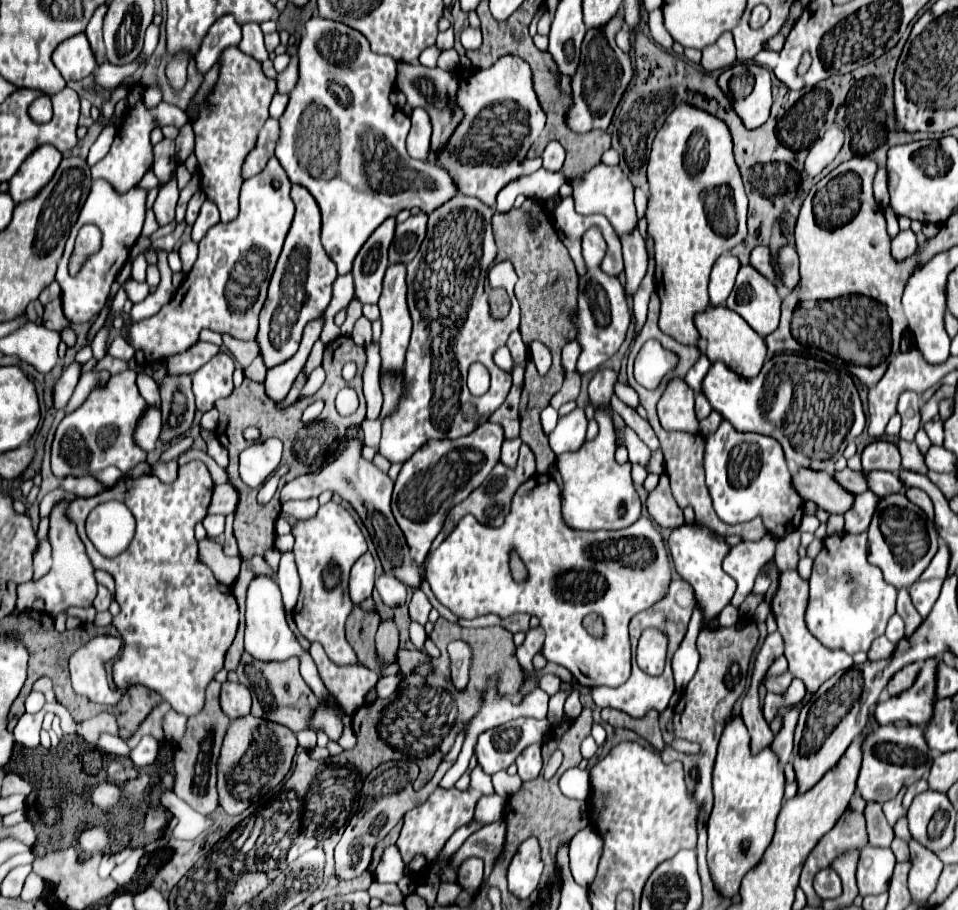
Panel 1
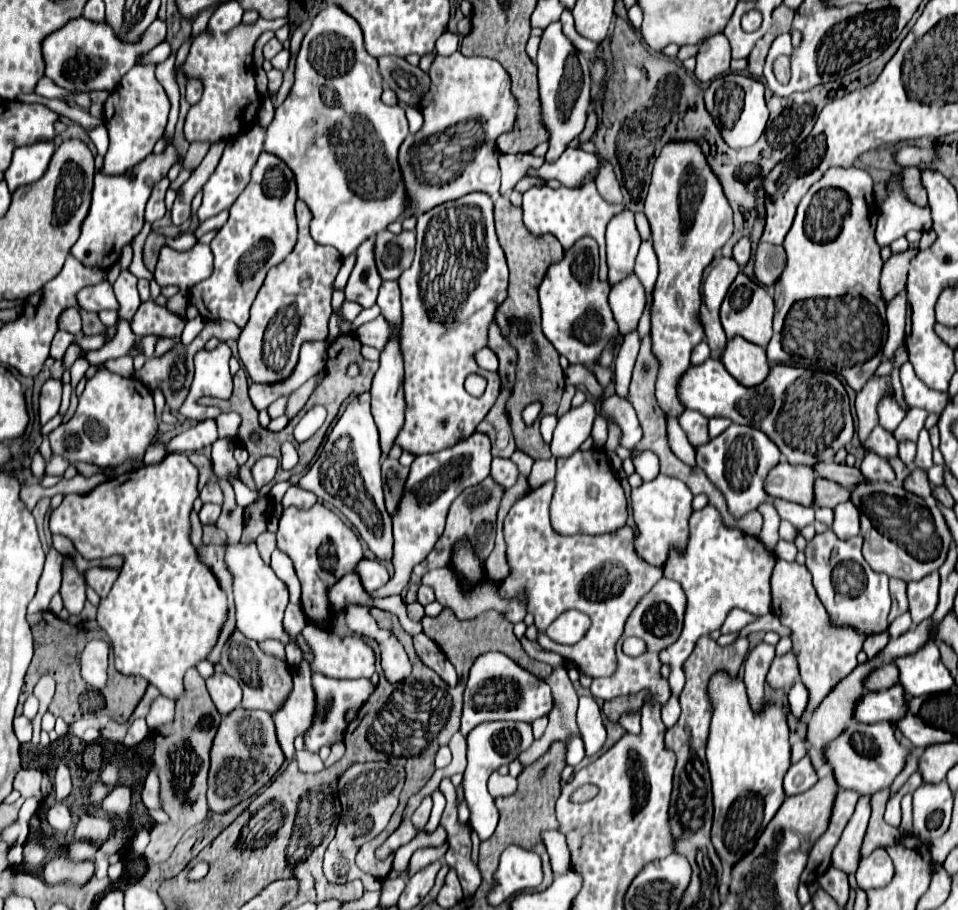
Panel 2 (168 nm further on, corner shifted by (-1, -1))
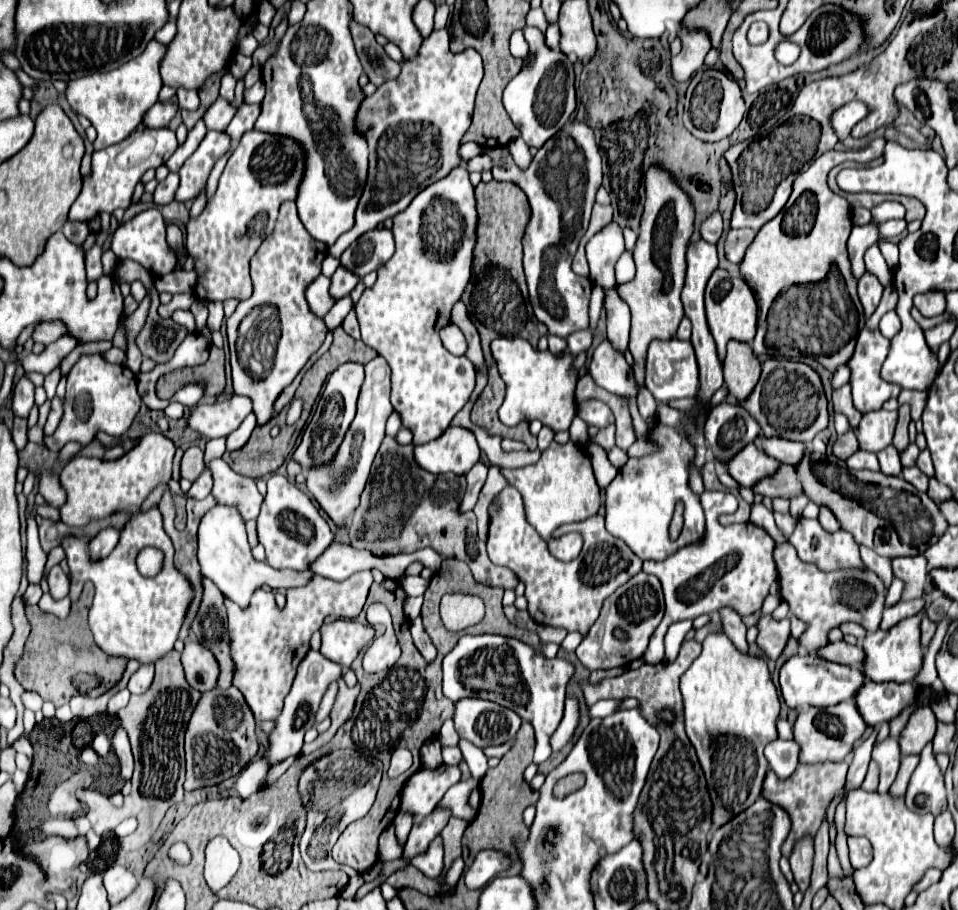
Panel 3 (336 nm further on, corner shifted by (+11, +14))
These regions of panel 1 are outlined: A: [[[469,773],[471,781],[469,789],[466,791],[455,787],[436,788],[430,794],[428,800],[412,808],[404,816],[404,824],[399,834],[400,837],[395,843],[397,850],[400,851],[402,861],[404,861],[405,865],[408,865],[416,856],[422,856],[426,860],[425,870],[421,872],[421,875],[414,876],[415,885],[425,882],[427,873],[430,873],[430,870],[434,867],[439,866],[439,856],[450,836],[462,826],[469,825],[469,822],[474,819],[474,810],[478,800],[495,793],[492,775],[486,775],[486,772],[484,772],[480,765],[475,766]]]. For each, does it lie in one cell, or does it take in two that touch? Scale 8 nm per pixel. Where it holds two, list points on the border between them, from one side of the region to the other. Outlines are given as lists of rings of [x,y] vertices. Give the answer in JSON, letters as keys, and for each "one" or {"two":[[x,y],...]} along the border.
{"A":"one"}

